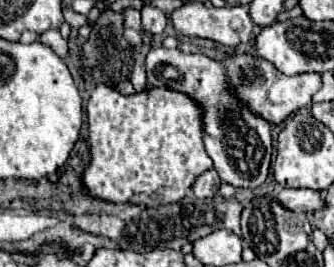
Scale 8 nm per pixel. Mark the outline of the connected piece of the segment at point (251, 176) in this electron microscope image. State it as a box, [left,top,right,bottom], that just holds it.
[145,48,271,188]

